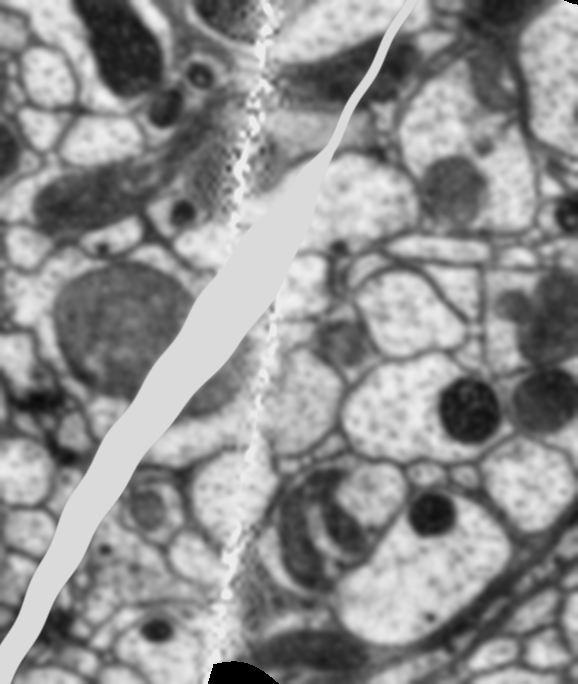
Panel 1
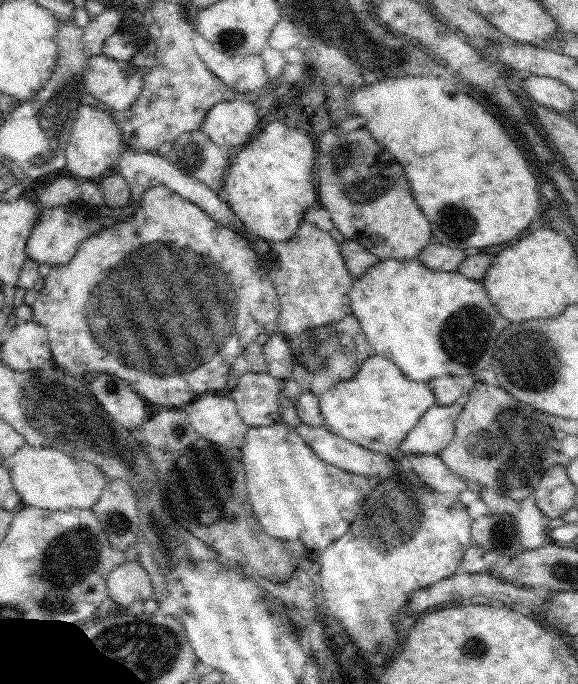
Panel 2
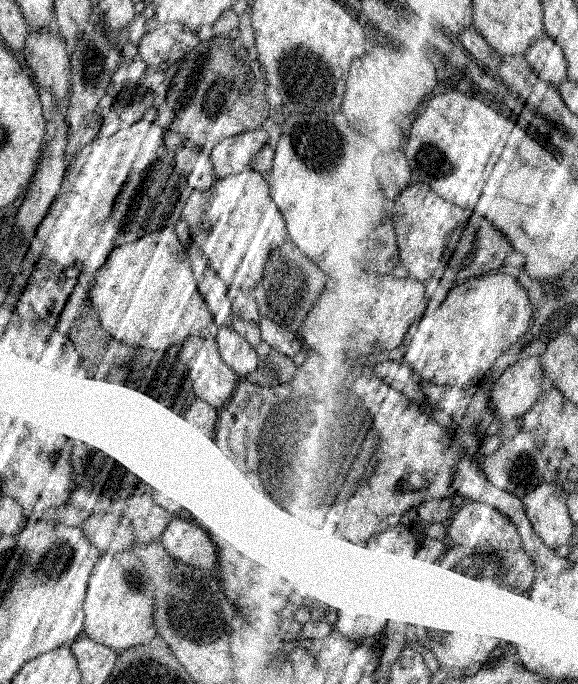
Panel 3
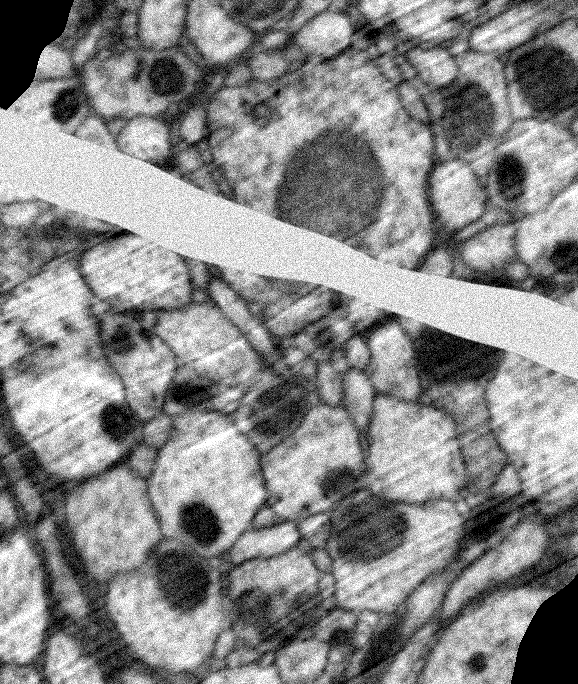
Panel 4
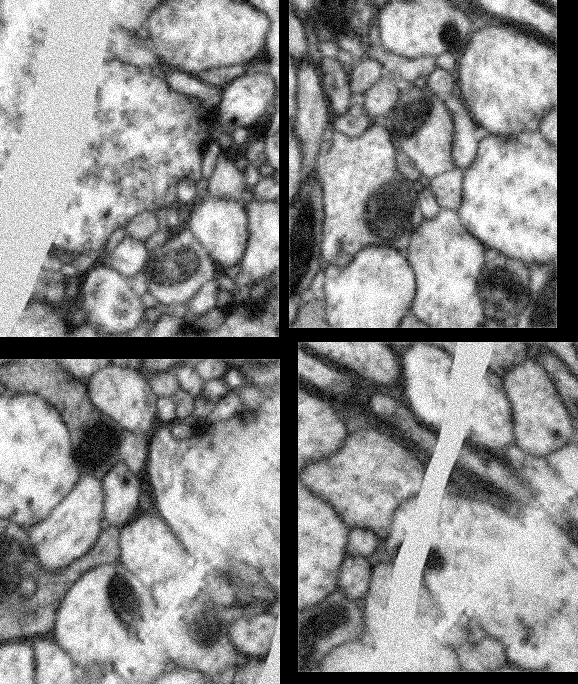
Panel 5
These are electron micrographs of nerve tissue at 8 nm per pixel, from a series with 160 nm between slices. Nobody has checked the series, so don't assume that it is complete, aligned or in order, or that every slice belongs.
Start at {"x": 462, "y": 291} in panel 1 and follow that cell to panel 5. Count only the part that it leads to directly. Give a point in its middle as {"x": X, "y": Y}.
{"x": 464, "y": 146}

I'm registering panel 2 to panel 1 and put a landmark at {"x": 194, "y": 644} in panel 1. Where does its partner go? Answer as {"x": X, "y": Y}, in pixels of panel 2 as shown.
{"x": 268, "y": 40}

